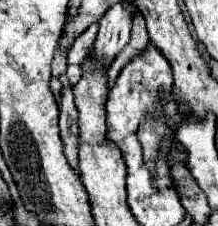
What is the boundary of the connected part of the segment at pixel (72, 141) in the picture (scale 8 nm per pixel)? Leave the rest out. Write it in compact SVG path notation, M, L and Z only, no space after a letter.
M62 86L62 96L60 96L60 130L62 130L62 142L64 142L64 152L68 162L78 174L78 146L76 146L76 134L78 134L78 112L74 106L74 96L72 90Z

